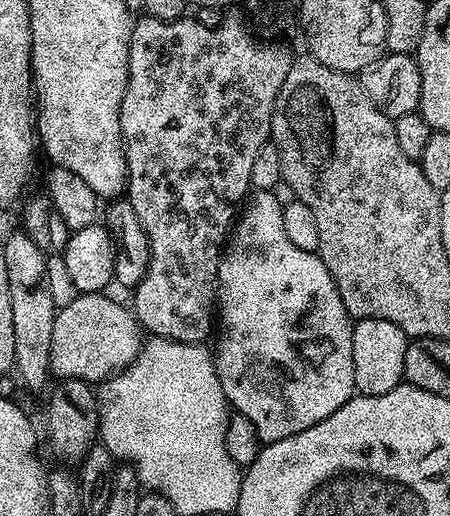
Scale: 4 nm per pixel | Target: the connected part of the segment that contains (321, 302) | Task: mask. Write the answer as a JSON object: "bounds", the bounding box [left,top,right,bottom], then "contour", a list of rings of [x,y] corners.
{"bounds":[214,189,356,442],"contour":[[[258,189],[255,190],[243,202],[242,212],[231,230],[230,236],[222,250],[220,266],[218,267],[218,337],[220,342],[214,348],[214,360],[216,362],[216,374],[222,383],[222,391],[226,395],[229,406],[235,412],[246,415],[250,423],[254,423],[254,431],[258,431],[261,442],[277,441],[278,439],[290,439],[290,435],[298,435],[298,431],[306,431],[306,427],[314,427],[322,423],[338,407],[342,407],[356,393],[354,383],[354,351],[352,350],[352,327],[346,307],[336,290],[336,284],[332,281],[330,271],[322,263],[322,259],[316,253],[302,251],[290,243],[286,231],[282,231],[282,211],[284,206],[278,203],[275,192]]]}

